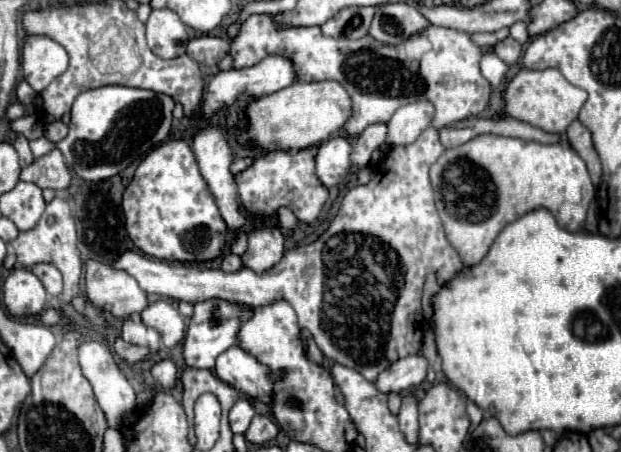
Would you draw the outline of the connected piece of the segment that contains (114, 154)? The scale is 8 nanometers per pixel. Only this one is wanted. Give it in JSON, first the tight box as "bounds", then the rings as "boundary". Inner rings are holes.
{"bounds":[55,85,173,181],"boundary":[[[107,85],[81,91],[71,109],[69,133],[55,143],[69,169],[85,181],[101,181],[121,173],[131,161],[161,145],[171,131],[173,99],[145,89]]]}

